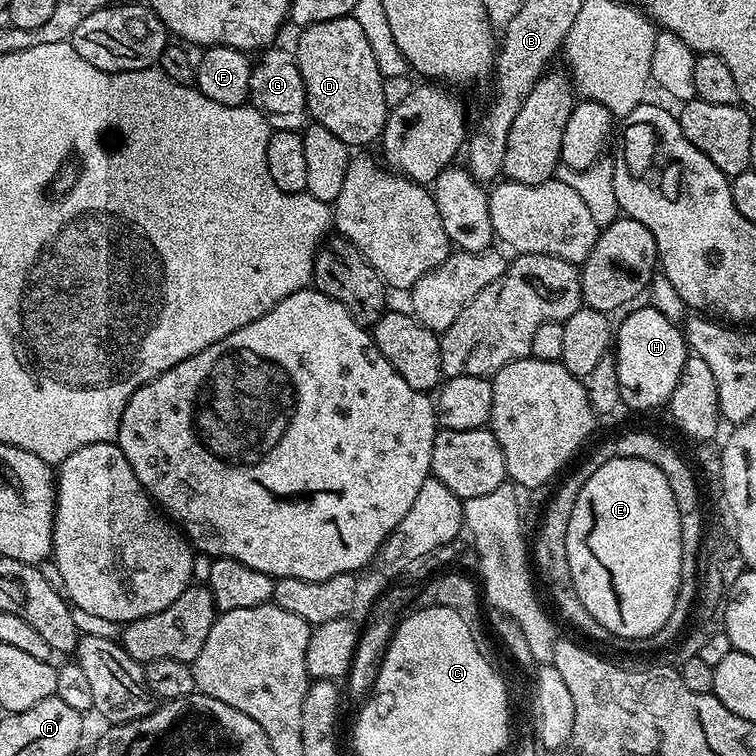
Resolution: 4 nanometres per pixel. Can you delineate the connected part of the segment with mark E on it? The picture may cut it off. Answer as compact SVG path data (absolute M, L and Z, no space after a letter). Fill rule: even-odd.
M612 456L610 462L602 462L602 466L586 478L586 486L578 490L570 527L566 529L566 558L570 558L570 574L574 578L574 590L578 590L578 598L582 598L582 606L590 610L594 622L603 626L609 637L617 636L625 642L645 640L666 626L682 578L680 514L666 474L645 458Z

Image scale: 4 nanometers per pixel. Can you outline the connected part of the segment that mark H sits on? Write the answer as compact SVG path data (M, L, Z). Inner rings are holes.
M651 306L633 307L614 332L614 355L623 407L663 409L678 386L678 374L690 354L684 333Z

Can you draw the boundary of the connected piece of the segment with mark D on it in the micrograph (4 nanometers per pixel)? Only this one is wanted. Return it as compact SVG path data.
M356 17L318 22L303 29L299 35L294 53L305 86L307 115L353 149L363 149L360 148L363 144L375 145L388 121L390 99L384 93L386 79L379 72L374 52Z

